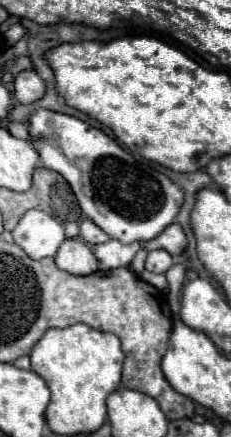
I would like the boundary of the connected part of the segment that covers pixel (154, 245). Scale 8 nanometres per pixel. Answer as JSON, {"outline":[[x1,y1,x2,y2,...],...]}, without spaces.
{"outline":[[173,223,173,225,169,225,169,227,161,233,161,237,155,237,153,241,143,243,143,247,145,247,147,251,165,249,165,251,171,253,171,255,181,255,181,253,185,253,185,249,187,249,187,235,185,235,185,231,183,231,183,227,181,227,179,223]]}

